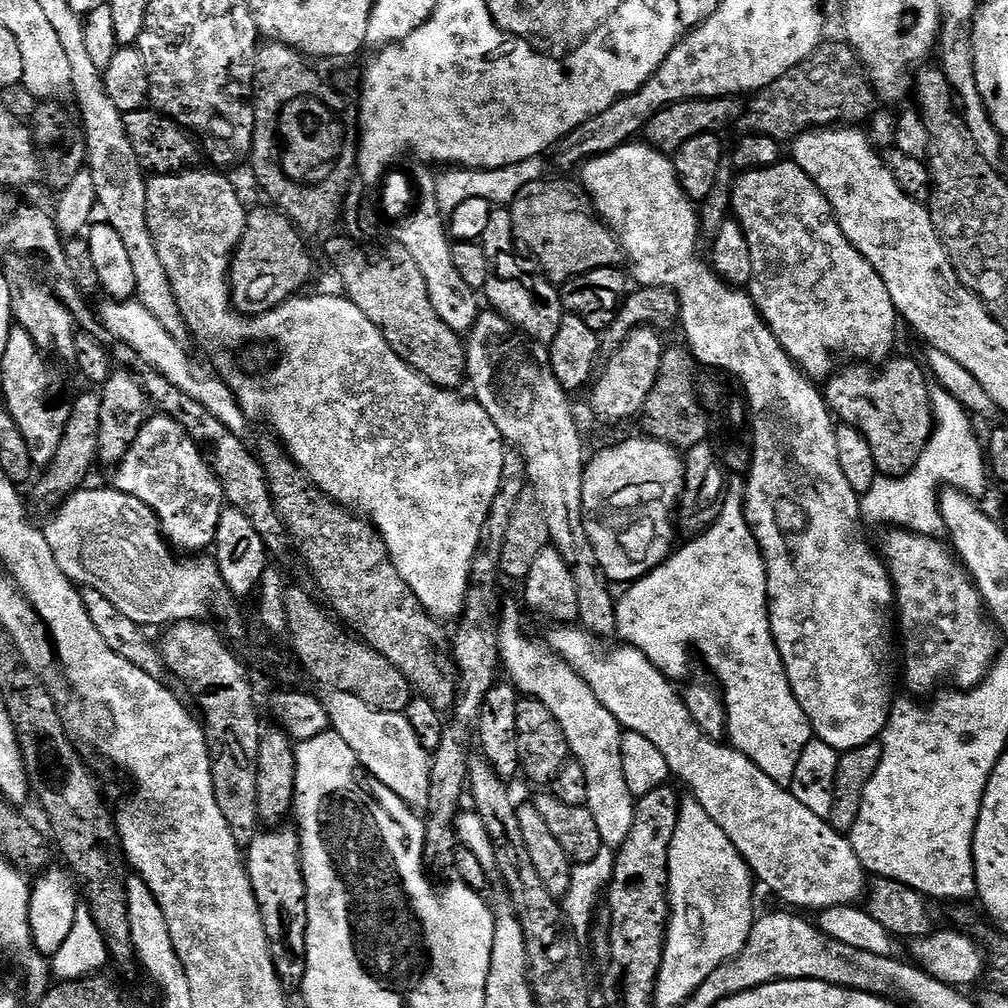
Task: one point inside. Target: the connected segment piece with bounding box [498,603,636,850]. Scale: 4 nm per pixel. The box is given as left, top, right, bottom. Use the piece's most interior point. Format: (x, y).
(593, 735)

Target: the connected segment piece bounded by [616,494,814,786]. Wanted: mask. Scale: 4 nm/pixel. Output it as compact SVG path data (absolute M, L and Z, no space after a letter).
M725 495L724 505L720 511L719 518L706 531L701 532L699 536L689 539L687 542L689 544L685 548L677 547L672 555L664 563L657 566L653 572L645 572L641 580L633 580L631 584L623 589L624 597L619 597L616 600L616 636L619 639L624 639L621 641L627 647L636 648L642 654L646 654L648 661L663 676L668 677L673 682L679 681L680 668L687 666L688 644L693 644L704 655L704 660L708 663L709 670L716 675L717 682L724 687L722 699L726 713L726 736L730 741L731 747L736 748L751 762L754 762L754 765L758 766L759 770L765 771L774 782L785 786L791 785L794 778L794 770L798 766L798 758L802 758L802 750L806 750L806 746L814 738L814 733L810 722L806 718L806 714L802 710L802 706L798 706L798 698L794 698L794 690L786 678L784 663L778 654L776 640L772 636L772 627L770 626L770 618L768 617L768 575L766 574L766 566L764 565L764 556L760 553L760 547L756 545L754 534L744 517L743 495Z

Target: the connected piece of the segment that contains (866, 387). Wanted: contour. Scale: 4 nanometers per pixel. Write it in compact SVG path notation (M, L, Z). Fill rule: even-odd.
M896 359L877 367L877 372L872 366L848 366L852 368L837 371L827 381L826 403L843 423L857 428L862 438L870 442L877 473L899 477L910 472L926 450L933 416L929 373L912 360Z

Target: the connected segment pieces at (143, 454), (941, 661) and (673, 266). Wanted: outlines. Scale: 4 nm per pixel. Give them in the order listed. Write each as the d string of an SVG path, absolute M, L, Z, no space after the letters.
M163 414L149 415L141 426L137 440L130 446L115 472L116 477L110 480L111 487L117 492L138 498L138 502L155 512L156 519L160 521L160 531L173 549L181 548L184 554L200 554L213 547L220 515L226 507L224 491L211 466L204 459L204 453L193 442L192 436L186 434L182 426L178 426L178 422Z
M888 530L883 534L884 541L878 544L878 552L887 563L888 576L894 589L898 636L904 639L905 686L912 692L932 693L941 686L951 686L956 690L976 688L996 663L996 657L1002 651L1002 636L990 619L989 611L968 569L958 559L956 552L947 543L943 544L943 539L903 530Z
M629 142L610 150L604 156L593 156L583 165L582 171L582 183L592 199L592 207L616 233L623 255L632 263L631 279L646 288L679 289L684 283L681 276L688 272L688 264L692 264L692 244L701 247L702 225L697 205L679 184L673 161L647 142Z

